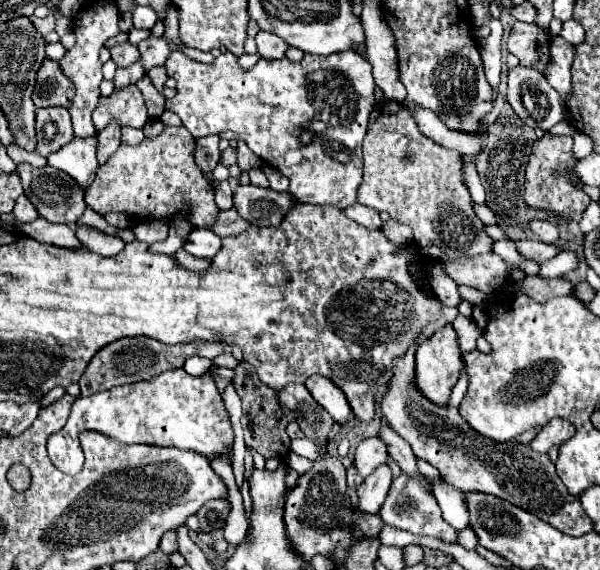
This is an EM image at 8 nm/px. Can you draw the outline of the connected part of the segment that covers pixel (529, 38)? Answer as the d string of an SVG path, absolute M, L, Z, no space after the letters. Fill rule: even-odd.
M515 22L509 34L509 52L519 58L521 66L537 68L539 72L547 70L549 64L549 34L537 24Z

